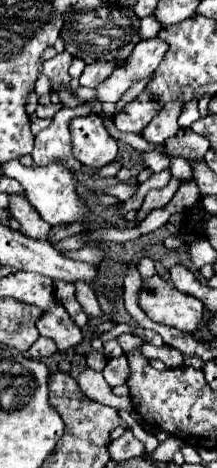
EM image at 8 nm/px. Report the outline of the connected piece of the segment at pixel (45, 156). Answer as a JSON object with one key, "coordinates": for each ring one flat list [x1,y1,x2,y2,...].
{"coordinates":[[86,104,76,108,64,106,62,110,58,110,56,116,52,118,52,124,46,130,40,130,36,134,36,144,34,144,34,150,30,152,30,156,34,158,34,164,50,164,54,160,62,160,74,170,82,168,82,164,72,156,68,124,72,118,90,114,92,110]]}

